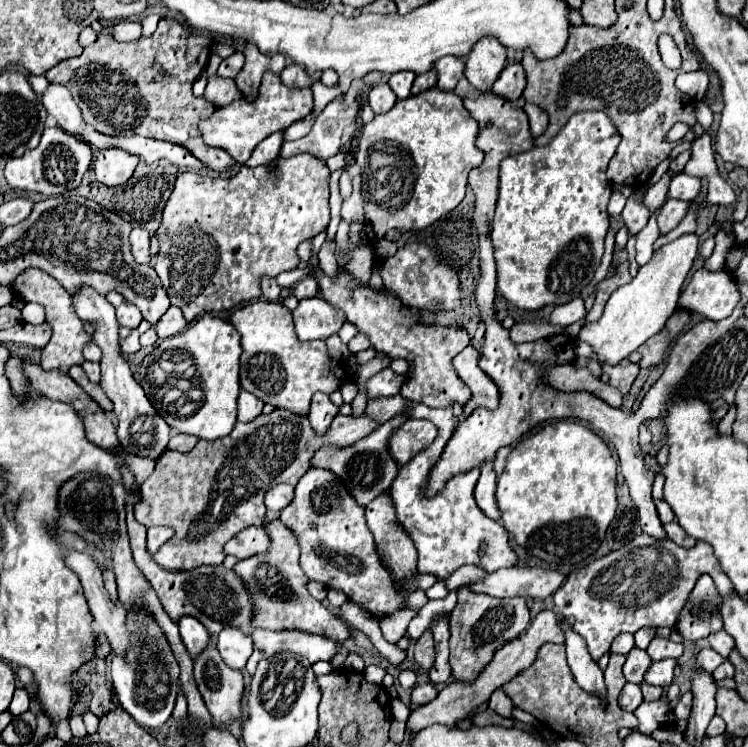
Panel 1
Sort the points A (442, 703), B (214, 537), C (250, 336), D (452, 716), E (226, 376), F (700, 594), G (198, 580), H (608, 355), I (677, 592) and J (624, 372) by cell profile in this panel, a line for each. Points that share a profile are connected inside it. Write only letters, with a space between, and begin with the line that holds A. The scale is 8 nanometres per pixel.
A D
B
C
E
F
G
H
I
J

